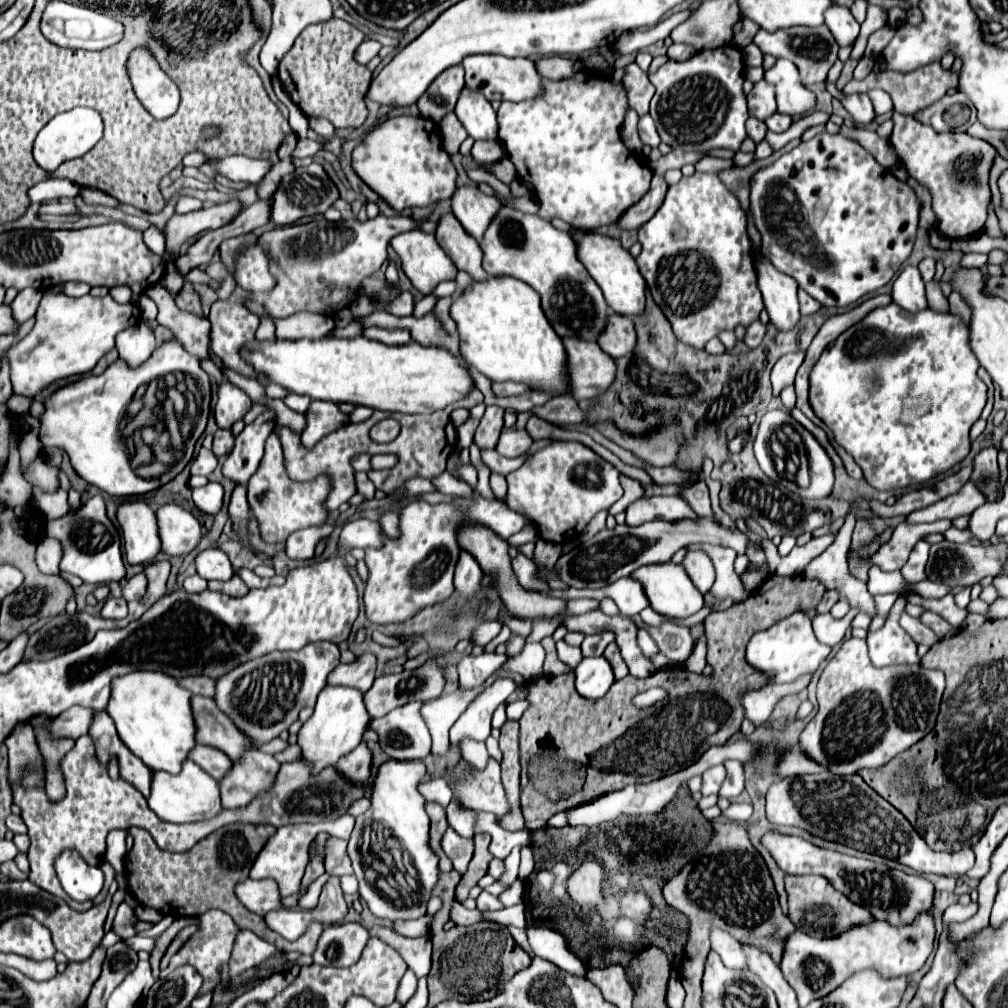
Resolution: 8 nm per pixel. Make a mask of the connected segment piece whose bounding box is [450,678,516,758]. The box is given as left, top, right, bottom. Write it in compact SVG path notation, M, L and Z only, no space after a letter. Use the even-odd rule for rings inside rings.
M496 680L492 686L488 686L484 692L480 692L472 704L460 714L456 724L450 728L450 742L456 746L458 756L462 758L460 744L462 740L478 740L486 742L490 736L490 720L494 710L516 690L514 680Z

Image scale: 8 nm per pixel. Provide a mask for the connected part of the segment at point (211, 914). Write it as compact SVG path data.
M208 910L206 914L200 916L200 930L180 948L180 952L174 956L174 966L184 966L190 964L194 966L204 979L203 986L196 997L202 996L212 990L218 982L218 966L224 964L230 954L232 954L232 946L236 942L236 934L240 932L240 928L236 926L236 922L224 914L222 910Z

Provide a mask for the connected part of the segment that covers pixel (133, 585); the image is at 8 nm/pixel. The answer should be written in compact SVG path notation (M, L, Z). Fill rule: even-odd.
M136 574L134 578L128 580L128 584L124 586L122 594L124 594L124 600L126 602L132 602L132 600L140 600L144 594L146 594L146 576L144 574Z

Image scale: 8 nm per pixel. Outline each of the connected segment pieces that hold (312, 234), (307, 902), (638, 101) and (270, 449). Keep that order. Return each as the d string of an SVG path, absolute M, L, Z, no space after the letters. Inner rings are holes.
M376 216L368 222L356 222L356 220L340 220L340 222L328 222L328 220L312 220L308 224L292 224L284 228L276 228L272 232L264 232L258 242L264 246L268 244L270 250L270 270L276 274L278 284L268 294L268 314L274 314L276 318L286 318L292 312L324 312L324 304L320 302L320 296L314 292L316 280L324 278L330 286L344 284L358 288L360 282L376 272L382 262L388 258L388 242L400 232L416 230L422 220L416 220L414 216Z
M324 874L324 876L320 876L310 888L308 888L308 892L306 894L302 894L300 896L300 900L298 900L298 906L300 908L304 908L304 910L308 910L308 908L314 908L316 906L316 902L318 902L318 894L320 894L320 888L322 888L322 884L326 883L328 880L328 874Z
M628 64L628 66L624 68L622 84L624 84L624 90L626 90L626 94L628 94L628 104L630 104L638 114L648 112L648 104L650 104L650 98L652 98L652 94L654 94L654 86L650 84L648 74L642 72L642 70L638 68L638 64Z
M270 434L266 440L264 458L256 470L256 474L248 480L248 504L258 520L260 536L266 544L286 544L288 536L296 530L310 528L310 526L324 526L328 524L330 512L326 510L326 498L332 492L332 476L320 474L316 480L310 482L294 482L288 478L282 458L282 446L276 434Z

